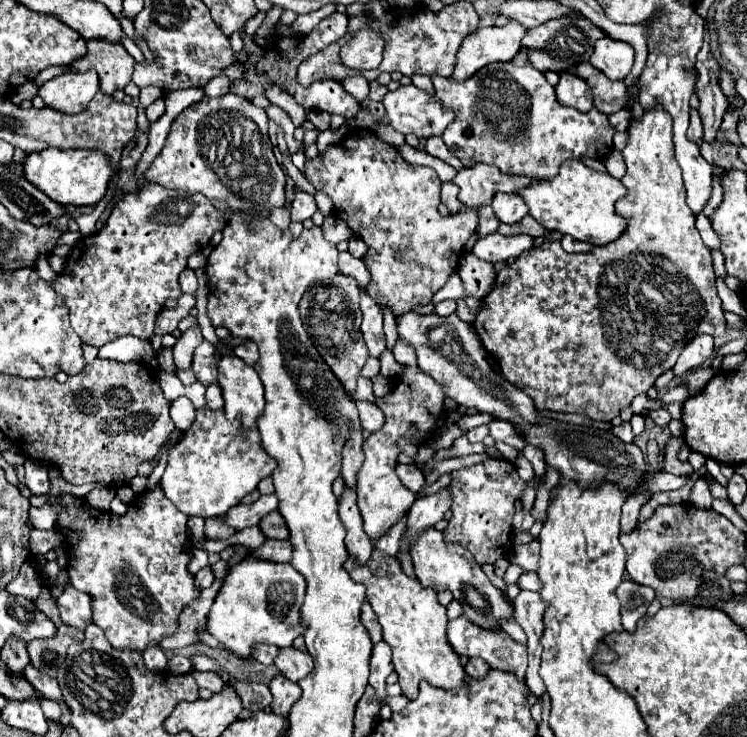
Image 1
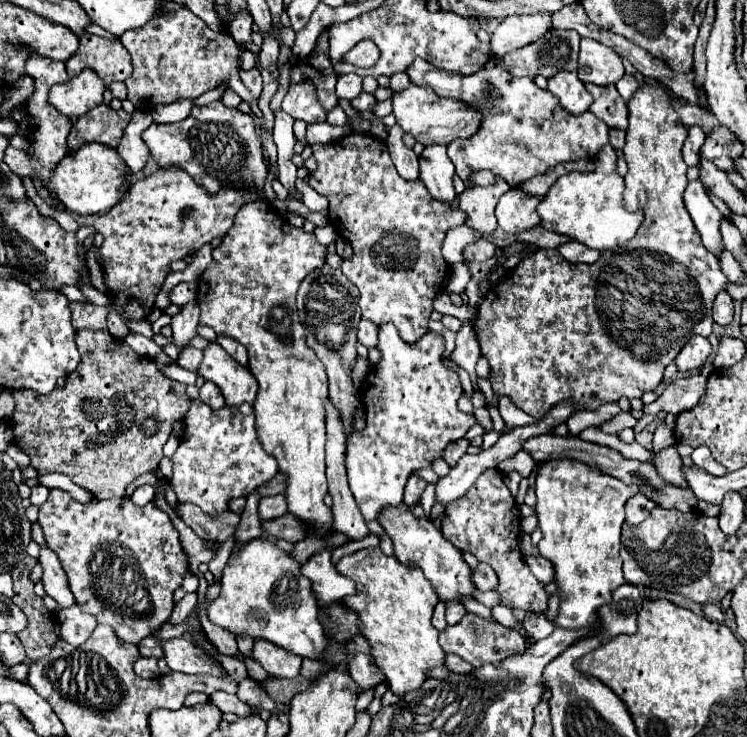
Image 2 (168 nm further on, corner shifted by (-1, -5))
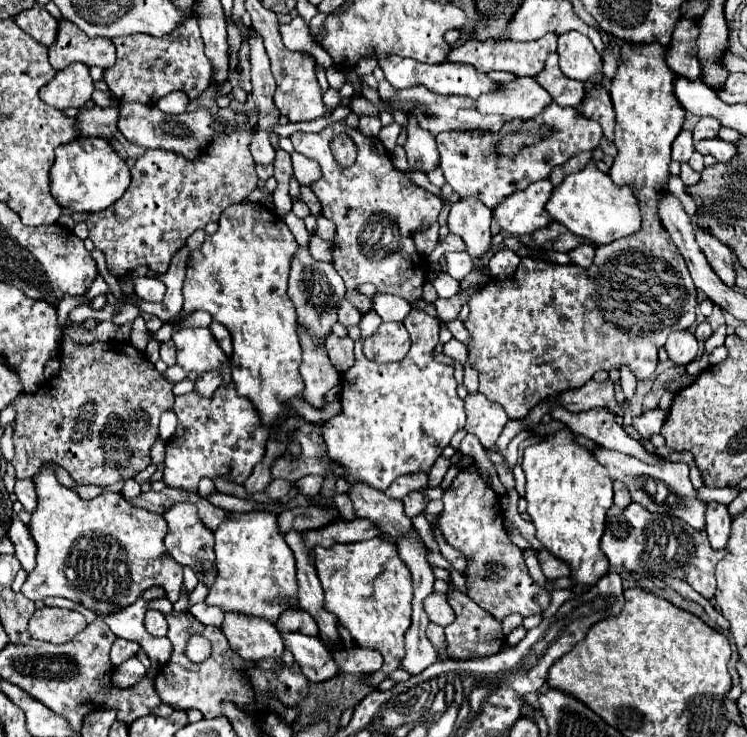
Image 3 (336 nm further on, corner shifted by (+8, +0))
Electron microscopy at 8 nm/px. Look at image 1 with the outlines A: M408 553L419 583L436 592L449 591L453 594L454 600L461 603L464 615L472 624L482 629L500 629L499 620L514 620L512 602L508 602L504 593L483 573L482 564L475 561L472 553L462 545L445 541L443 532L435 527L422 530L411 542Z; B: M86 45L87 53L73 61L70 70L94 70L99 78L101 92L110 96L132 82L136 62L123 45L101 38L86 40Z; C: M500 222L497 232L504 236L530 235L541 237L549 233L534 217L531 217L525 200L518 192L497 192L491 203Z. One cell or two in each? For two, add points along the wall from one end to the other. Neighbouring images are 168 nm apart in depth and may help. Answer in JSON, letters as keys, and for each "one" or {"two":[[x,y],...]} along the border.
{"A":"one","B":"one","C":{"two":[[527,215],[511,224],[500,224]]}}

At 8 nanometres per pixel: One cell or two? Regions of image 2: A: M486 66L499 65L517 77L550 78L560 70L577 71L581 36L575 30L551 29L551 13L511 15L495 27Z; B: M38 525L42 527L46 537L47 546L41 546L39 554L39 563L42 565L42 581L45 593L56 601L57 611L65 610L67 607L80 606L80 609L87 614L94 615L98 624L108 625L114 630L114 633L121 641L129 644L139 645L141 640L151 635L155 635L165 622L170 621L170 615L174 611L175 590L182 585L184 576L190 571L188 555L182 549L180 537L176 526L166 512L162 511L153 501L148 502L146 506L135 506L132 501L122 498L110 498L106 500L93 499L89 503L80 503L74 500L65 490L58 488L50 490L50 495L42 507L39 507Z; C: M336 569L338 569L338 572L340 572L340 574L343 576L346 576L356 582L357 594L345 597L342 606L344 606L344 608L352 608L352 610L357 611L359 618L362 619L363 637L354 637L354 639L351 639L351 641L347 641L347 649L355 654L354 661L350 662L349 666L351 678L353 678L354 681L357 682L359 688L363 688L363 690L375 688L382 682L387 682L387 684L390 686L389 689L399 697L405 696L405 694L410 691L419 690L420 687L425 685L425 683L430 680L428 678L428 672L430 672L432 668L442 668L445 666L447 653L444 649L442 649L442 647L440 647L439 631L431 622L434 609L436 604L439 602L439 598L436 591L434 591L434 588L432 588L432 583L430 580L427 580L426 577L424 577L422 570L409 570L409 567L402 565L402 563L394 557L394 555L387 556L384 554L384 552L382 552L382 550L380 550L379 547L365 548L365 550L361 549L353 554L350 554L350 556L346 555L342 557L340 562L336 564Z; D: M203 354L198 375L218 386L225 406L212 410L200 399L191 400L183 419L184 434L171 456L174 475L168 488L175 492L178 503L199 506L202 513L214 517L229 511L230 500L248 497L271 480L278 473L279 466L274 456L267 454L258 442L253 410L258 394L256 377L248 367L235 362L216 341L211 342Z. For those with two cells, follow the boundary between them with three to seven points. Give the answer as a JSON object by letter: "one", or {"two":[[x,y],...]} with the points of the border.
{"A":{"two":[[550,29],[547,29],[534,41],[509,51],[494,63]]},"B":{"two":[[46,546],[57,556],[66,574],[69,589],[73,594],[76,604]]},"C":{"two":[[363,636],[369,644],[374,661],[381,669],[386,681]]},"D":{"two":[[252,405],[244,402],[237,406],[225,406]]}}

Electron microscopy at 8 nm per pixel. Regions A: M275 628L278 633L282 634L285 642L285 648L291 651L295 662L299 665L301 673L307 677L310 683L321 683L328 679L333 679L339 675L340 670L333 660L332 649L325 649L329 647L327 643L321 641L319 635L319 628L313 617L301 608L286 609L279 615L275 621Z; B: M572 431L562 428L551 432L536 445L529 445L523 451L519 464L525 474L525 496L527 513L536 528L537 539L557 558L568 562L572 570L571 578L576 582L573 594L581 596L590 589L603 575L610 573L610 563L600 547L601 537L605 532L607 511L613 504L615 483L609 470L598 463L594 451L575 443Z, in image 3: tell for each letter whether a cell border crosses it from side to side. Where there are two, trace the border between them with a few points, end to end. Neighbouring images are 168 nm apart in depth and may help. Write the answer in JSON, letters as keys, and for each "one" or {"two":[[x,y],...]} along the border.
{"A":{"two":[[282,634],[300,632],[317,636]]},"B":"one"}

